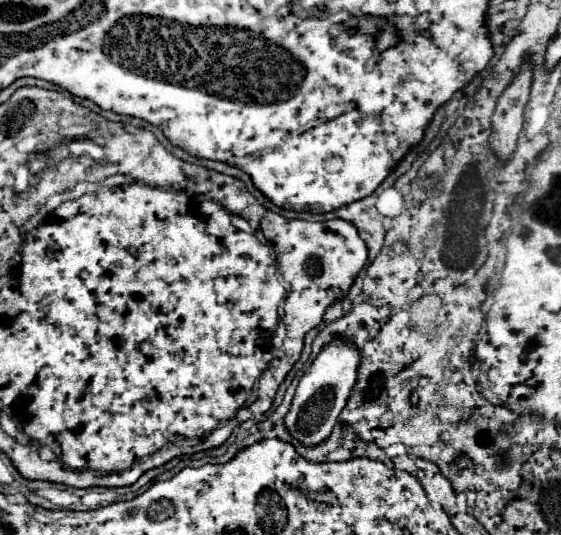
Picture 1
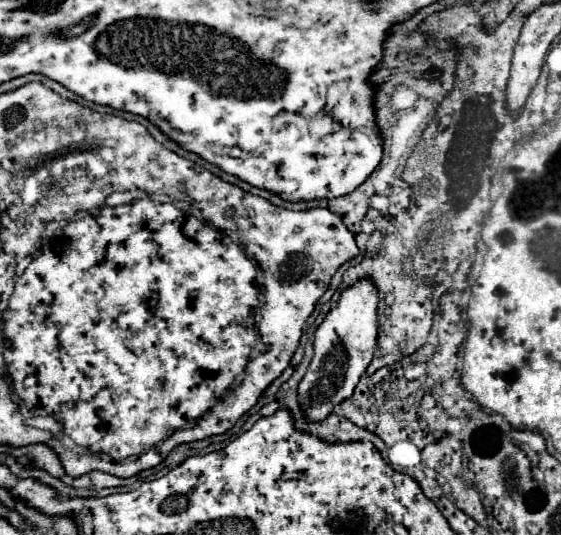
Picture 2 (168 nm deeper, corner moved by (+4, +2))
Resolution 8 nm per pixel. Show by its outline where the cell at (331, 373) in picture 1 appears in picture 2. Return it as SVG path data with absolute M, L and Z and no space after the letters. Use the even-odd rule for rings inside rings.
M369 280L343 290L337 306L327 314L315 332L315 356L299 382L299 406L307 422L325 420L337 404L349 398L373 360L377 340L377 292Z

